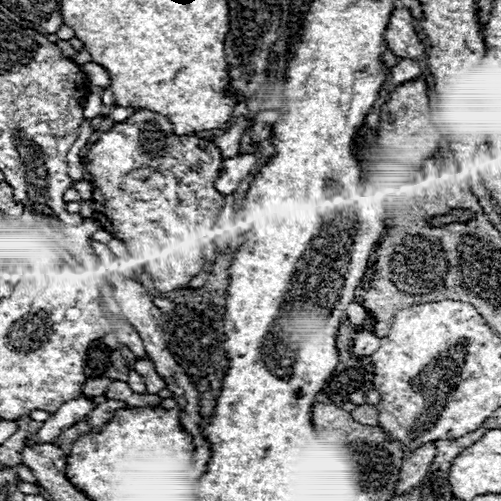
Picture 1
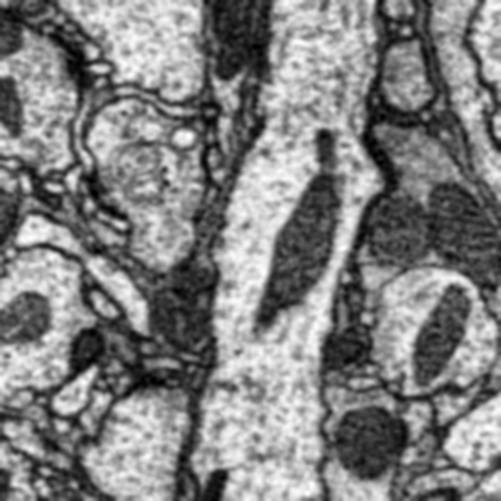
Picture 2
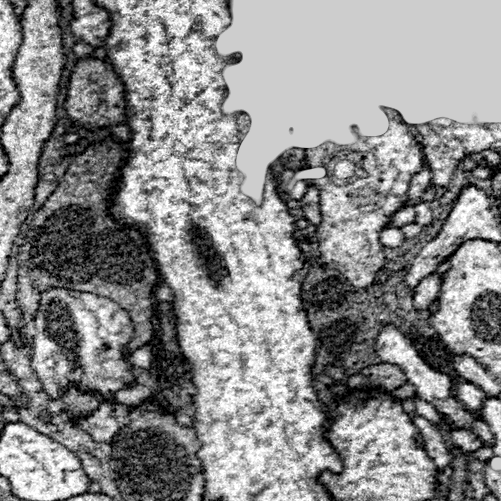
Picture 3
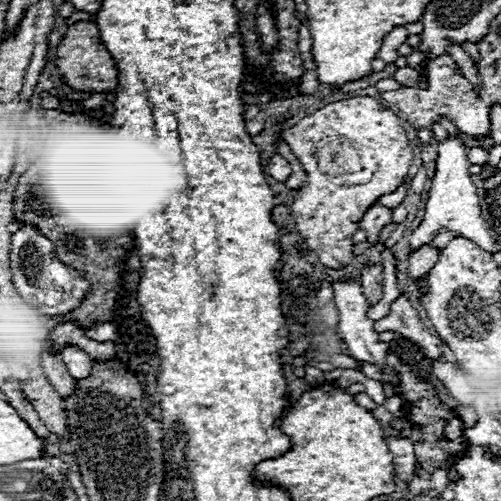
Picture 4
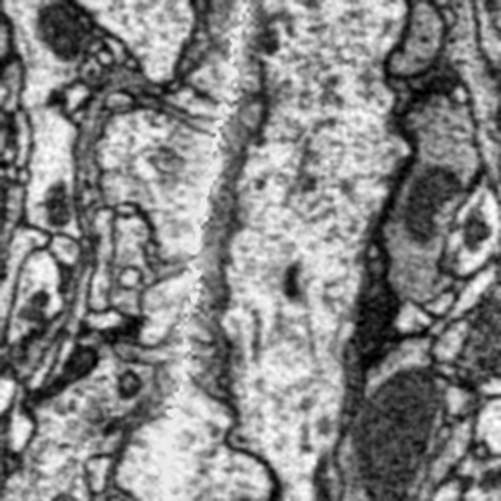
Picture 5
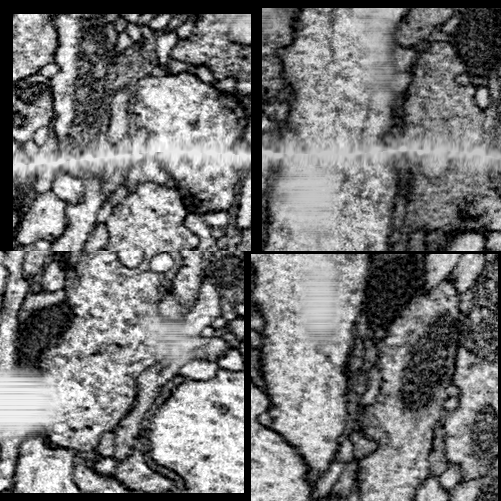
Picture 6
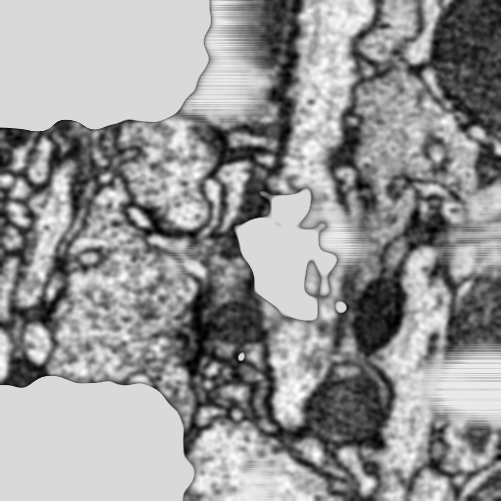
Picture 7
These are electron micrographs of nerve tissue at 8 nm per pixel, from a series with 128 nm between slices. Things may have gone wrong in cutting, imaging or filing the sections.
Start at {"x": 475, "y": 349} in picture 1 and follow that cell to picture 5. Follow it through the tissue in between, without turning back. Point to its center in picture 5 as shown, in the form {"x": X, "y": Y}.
{"x": 476, "y": 236}

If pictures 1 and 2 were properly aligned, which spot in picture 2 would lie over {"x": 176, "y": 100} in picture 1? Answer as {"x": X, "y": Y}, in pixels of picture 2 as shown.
{"x": 164, "y": 78}

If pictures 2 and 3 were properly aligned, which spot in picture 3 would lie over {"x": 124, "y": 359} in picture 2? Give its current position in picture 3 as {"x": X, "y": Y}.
{"x": 402, "y": 367}

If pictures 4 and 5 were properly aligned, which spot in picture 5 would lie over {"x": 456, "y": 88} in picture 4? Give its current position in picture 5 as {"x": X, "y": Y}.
{"x": 43, "y": 95}

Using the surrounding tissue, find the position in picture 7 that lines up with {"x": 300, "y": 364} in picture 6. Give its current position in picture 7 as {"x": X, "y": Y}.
{"x": 288, "y": 400}

